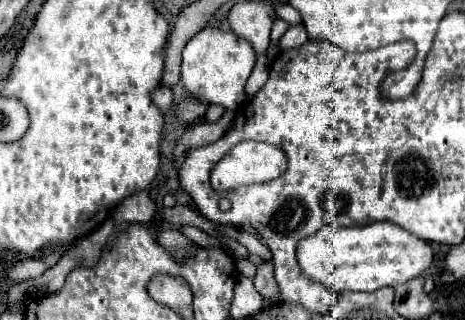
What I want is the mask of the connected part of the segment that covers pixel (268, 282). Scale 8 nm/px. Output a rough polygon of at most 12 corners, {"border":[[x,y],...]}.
{"border":[[272,263],[258,265],[254,285],[270,301],[280,301]]}

